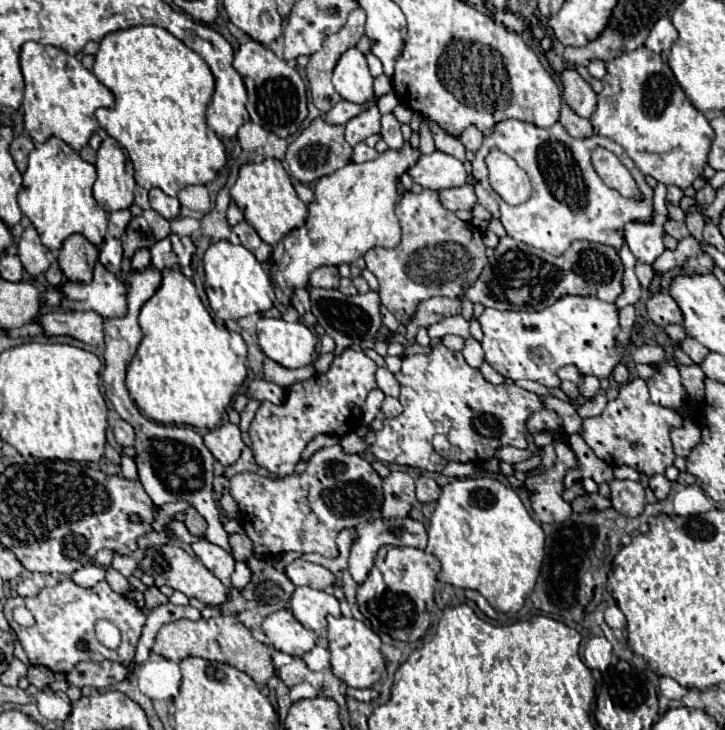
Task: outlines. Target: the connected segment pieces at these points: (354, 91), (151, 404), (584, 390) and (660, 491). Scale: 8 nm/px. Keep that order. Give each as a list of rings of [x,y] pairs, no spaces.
[[[349,48],[341,54],[333,70],[333,86],[343,100],[349,102],[367,102],[373,98],[373,76],[369,72],[367,60],[361,50]]]
[[[169,268],[163,272],[163,280],[161,280],[161,286],[155,290],[155,294],[143,304],[141,308],[141,316],[139,316],[139,326],[143,330],[143,340],[139,344],[139,350],[135,354],[135,358],[131,360],[129,368],[127,368],[127,390],[133,398],[133,402],[137,404],[137,408],[151,420],[155,422],[161,422],[161,424],[189,424],[189,426],[195,426],[199,430],[211,430],[215,426],[221,424],[221,418],[223,418],[223,412],[225,408],[229,406],[229,402],[233,400],[233,396],[241,390],[243,382],[245,382],[245,376],[247,376],[247,348],[245,348],[245,340],[241,338],[241,334],[237,332],[231,332],[227,330],[223,324],[217,324],[211,314],[207,310],[207,306],[203,301],[206,301],[207,295],[203,287],[197,287],[194,282],[185,278],[177,268]]]
[[[587,376],[583,386],[581,386],[581,396],[591,398],[591,396],[597,394],[597,390],[599,390],[599,378],[597,376]]]
[[[657,474],[657,476],[651,476],[649,488],[655,492],[657,500],[665,500],[665,498],[667,498],[667,494],[669,494],[669,490],[671,490],[671,482],[669,482],[665,476]]]

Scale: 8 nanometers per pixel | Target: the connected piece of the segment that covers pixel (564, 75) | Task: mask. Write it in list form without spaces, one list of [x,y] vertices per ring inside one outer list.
[[[565,68],[561,72],[561,84],[565,104],[579,116],[589,118],[597,106],[597,94],[591,90],[591,86],[579,76],[575,68]]]

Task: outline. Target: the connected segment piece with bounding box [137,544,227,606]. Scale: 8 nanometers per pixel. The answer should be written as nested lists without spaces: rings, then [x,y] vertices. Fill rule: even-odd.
[[[163,544],[163,546],[151,546],[145,550],[145,556],[141,560],[141,566],[137,568],[139,574],[149,574],[155,580],[155,586],[171,586],[173,590],[183,592],[189,598],[197,598],[205,604],[217,606],[227,600],[227,588],[221,584],[219,578],[215,578],[197,558],[191,558],[183,548],[175,544]]]

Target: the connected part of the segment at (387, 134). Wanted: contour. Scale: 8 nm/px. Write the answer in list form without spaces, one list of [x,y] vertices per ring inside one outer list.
[[[393,114],[381,116],[381,138],[387,142],[389,148],[401,148],[403,146],[403,136],[401,136],[401,124]]]

